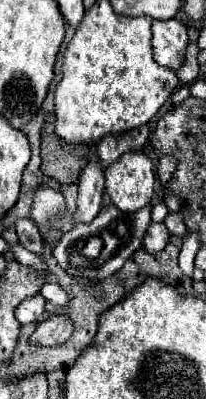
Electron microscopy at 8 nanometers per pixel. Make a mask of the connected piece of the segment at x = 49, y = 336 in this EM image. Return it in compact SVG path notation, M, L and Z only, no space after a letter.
M52 314L48 320L38 324L36 332L32 334L32 340L34 344L40 344L40 346L56 346L68 340L72 330L74 330L72 320L68 316Z

